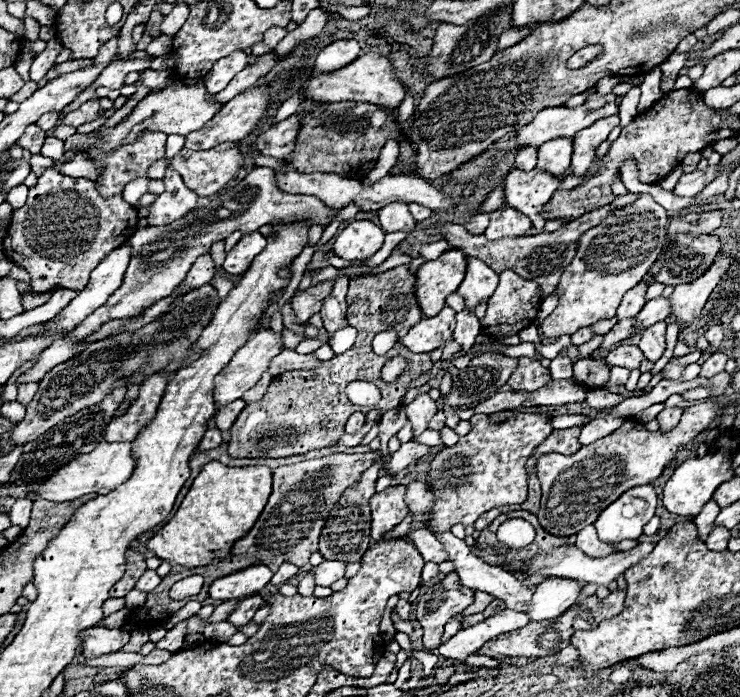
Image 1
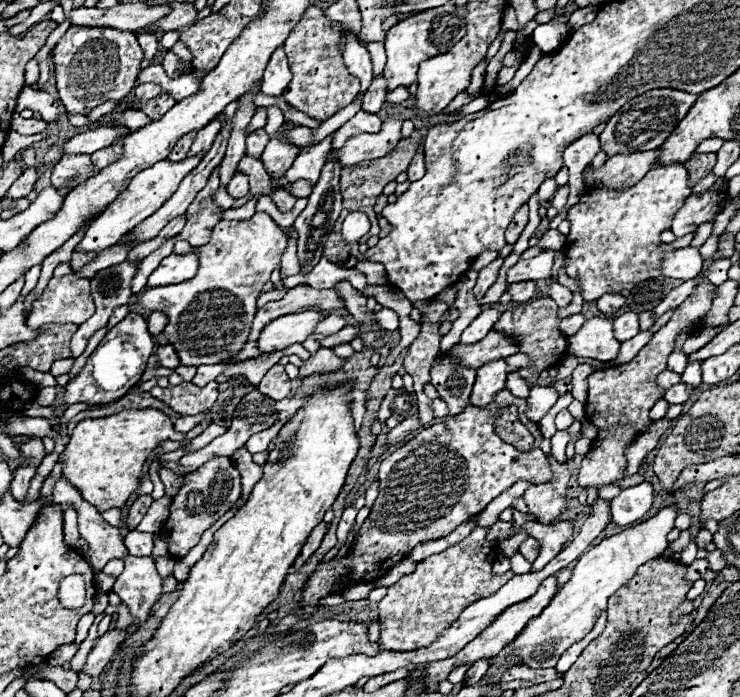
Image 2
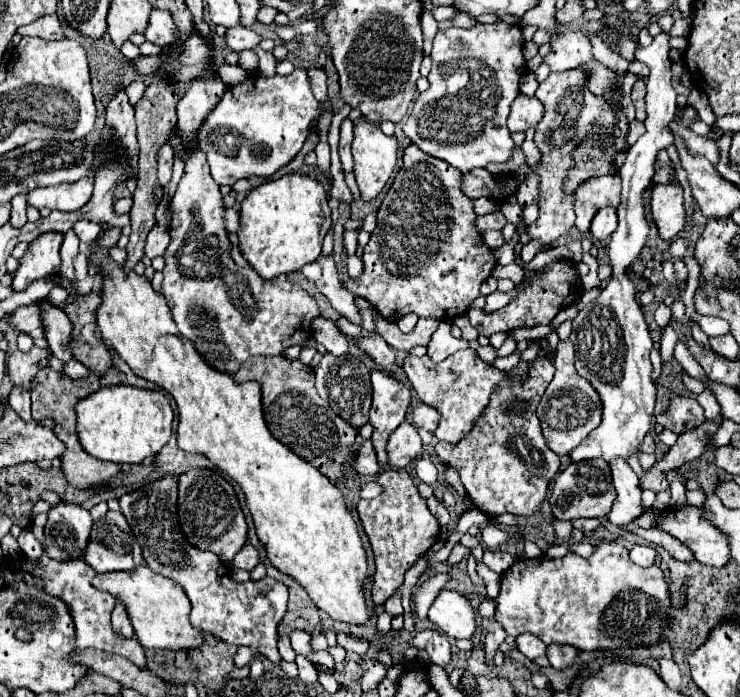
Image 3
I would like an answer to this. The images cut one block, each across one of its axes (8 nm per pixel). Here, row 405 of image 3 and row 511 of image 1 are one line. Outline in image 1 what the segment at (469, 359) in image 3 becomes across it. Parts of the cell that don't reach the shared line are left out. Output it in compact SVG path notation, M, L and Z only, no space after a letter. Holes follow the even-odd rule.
M504 410L494 414L474 414L472 430L454 446L442 448L430 462L428 482L434 494L434 508L424 524L434 532L446 532L454 524L470 526L492 508L522 504L528 496L526 462L534 450L554 430L550 414Z

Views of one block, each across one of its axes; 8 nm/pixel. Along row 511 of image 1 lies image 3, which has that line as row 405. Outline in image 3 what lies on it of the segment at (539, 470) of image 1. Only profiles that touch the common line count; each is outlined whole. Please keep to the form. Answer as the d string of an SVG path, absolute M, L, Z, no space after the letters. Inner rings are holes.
M570 340L558 342L554 354L554 366L556 366L556 374L542 396L542 402L538 406L538 418L550 450L554 450L560 456L566 456L578 444L582 444L582 440L602 422L602 400L594 390L594 386L576 372L574 348L570 346Z

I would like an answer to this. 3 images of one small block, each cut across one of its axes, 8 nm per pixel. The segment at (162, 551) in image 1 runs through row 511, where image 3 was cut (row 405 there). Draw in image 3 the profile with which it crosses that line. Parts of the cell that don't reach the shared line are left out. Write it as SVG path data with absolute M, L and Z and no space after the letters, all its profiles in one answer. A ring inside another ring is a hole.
M100 244L94 246L94 250L92 250L88 262L98 270L98 278L100 278L100 282L102 282L102 286L100 286L102 304L100 304L98 310L96 310L96 322L98 322L100 334L102 334L102 338L104 338L106 342L110 340L112 348L114 348L114 350L120 354L120 358L134 370L134 374L138 374L138 376L142 376L142 378L146 378L146 380L150 380L150 382L154 382L154 384L166 388L166 390L174 396L174 400L176 400L176 404L178 404L178 414L180 414L178 432L180 432L180 446L182 446L182 450L186 450L186 452L202 452L204 456L208 456L212 462L216 462L224 472L228 472L228 474L240 484L240 488L242 488L244 494L246 494L246 502L248 502L248 508L250 508L250 512L252 512L252 518L254 518L254 524L256 524L258 538L264 542L264 546L266 546L266 550L268 550L270 562L272 562L280 572L284 572L284 574L292 576L294 580L298 580L298 584L304 586L304 588L308 590L310 598L314 600L314 604L316 604L320 610L324 610L330 618L334 618L334 620L338 620L338 622L358 624L358 626L366 624L366 622L370 620L370 610L368 610L368 604L366 604L366 598L364 598L364 580L366 580L366 572L368 572L368 562L366 562L366 550L364 550L364 544L362 544L362 538L360 538L360 532L358 532L358 524L354 522L354 518L352 518L348 506L344 504L342 492L336 488L336 484L332 484L324 474L318 472L316 466L310 466L306 460L298 458L292 450L288 450L286 446L282 446L282 444L270 434L270 430L268 430L268 426L266 426L266 422L264 422L264 412L262 412L262 384L256 382L256 380L248 380L248 382L238 384L238 382L234 382L234 378L232 378L230 374L220 372L220 370L214 370L214 368L198 354L198 350L196 350L196 346L194 346L194 342L192 342L190 338L182 338L180 334L176 334L176 324L174 324L174 320L172 320L172 314L170 314L170 308L168 308L168 304L166 304L164 294L162 294L162 292L156 292L146 276L138 276L134 270L124 272L124 268L122 268L120 264L116 264L116 262L110 258L110 248L102 248Z

